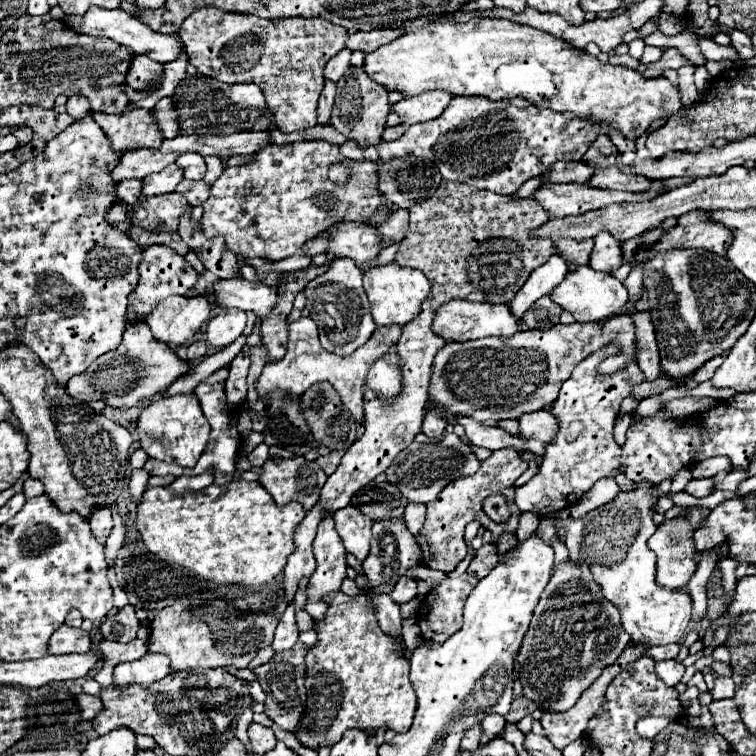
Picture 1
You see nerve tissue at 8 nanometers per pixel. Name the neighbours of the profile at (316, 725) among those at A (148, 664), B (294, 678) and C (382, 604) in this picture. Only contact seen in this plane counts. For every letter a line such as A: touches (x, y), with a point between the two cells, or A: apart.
A: apart
B: touches (306, 690)
C: touches (383, 630)

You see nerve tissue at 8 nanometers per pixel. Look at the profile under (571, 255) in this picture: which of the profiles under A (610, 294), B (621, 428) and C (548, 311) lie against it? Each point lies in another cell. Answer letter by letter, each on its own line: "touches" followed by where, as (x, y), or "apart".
A: touches (579, 264)
B: apart
C: apart

